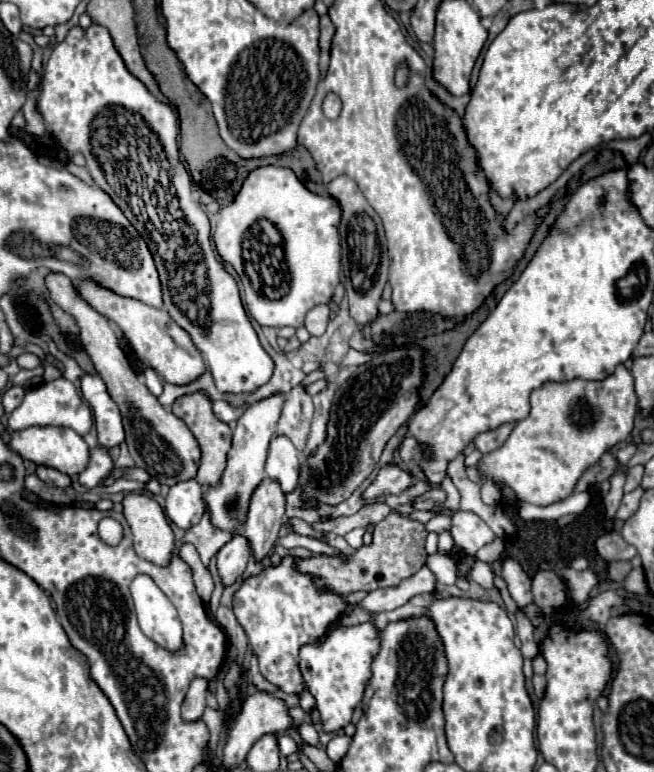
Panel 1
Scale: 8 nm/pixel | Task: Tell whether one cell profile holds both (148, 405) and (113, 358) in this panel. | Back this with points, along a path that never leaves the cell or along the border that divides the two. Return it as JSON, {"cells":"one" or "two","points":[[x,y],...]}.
{"cells":"one","points":[[131,379]]}

